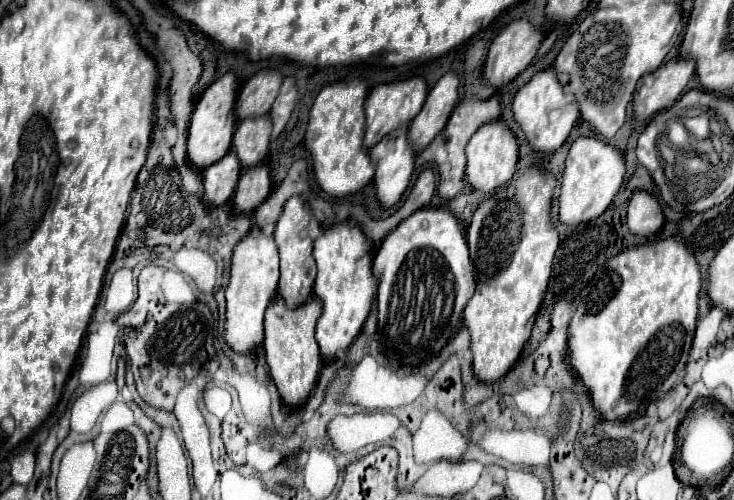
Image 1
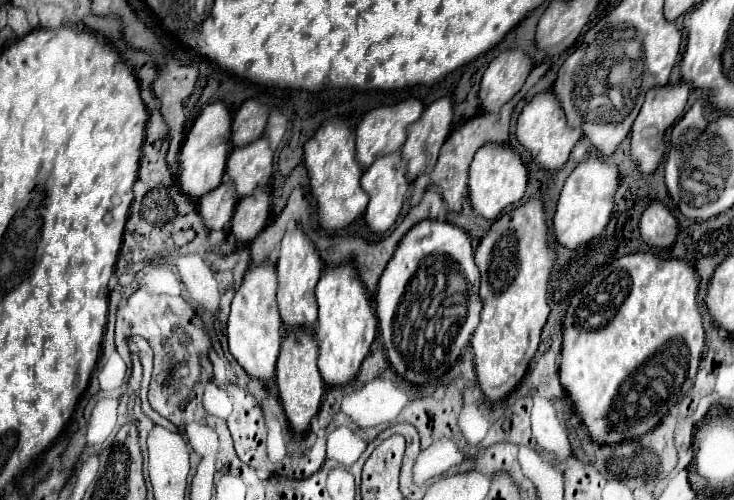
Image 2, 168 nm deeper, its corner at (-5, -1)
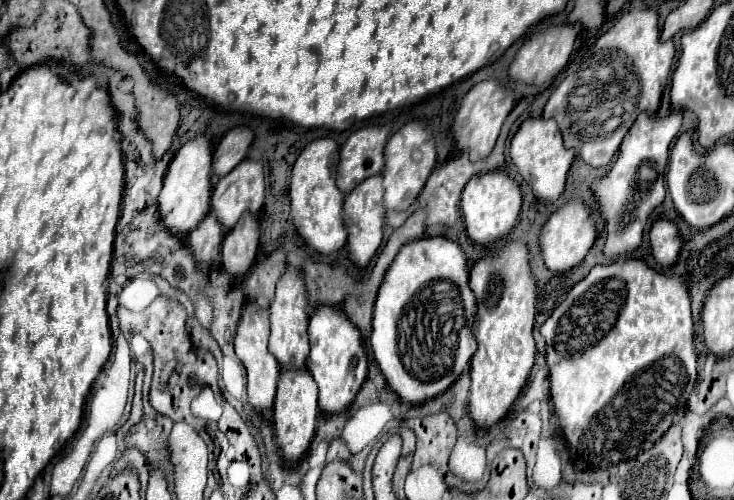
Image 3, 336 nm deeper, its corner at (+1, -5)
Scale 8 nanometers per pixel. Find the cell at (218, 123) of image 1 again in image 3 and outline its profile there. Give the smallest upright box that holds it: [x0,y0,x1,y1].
[159,134,213,236]

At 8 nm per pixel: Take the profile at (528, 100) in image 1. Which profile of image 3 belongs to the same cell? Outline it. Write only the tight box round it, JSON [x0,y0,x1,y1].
[509,116,575,202]

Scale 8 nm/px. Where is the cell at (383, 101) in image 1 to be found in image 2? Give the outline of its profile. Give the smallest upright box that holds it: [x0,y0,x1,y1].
[355,98,423,170]

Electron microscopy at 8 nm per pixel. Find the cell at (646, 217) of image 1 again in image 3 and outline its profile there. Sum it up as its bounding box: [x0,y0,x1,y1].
[649,218,681,266]

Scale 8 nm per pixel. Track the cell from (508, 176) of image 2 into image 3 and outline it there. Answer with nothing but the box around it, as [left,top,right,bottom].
[461,168,523,244]

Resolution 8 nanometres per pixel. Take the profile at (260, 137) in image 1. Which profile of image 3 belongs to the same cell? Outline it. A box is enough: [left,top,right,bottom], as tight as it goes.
[213,160,265,230]

